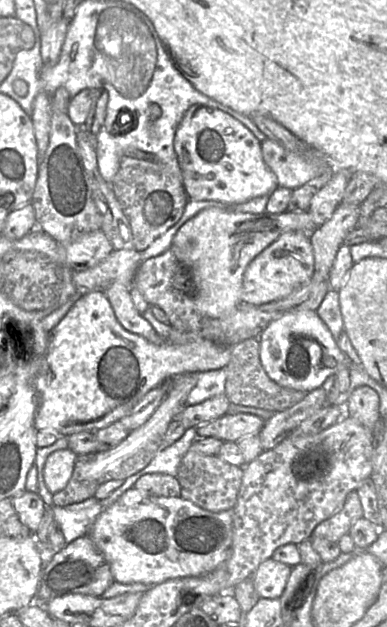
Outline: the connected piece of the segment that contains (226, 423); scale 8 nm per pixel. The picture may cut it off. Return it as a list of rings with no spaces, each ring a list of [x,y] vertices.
[[[248,413],[225,414],[196,427],[198,438],[215,437],[223,442],[238,442],[246,436],[259,433],[265,420]]]

